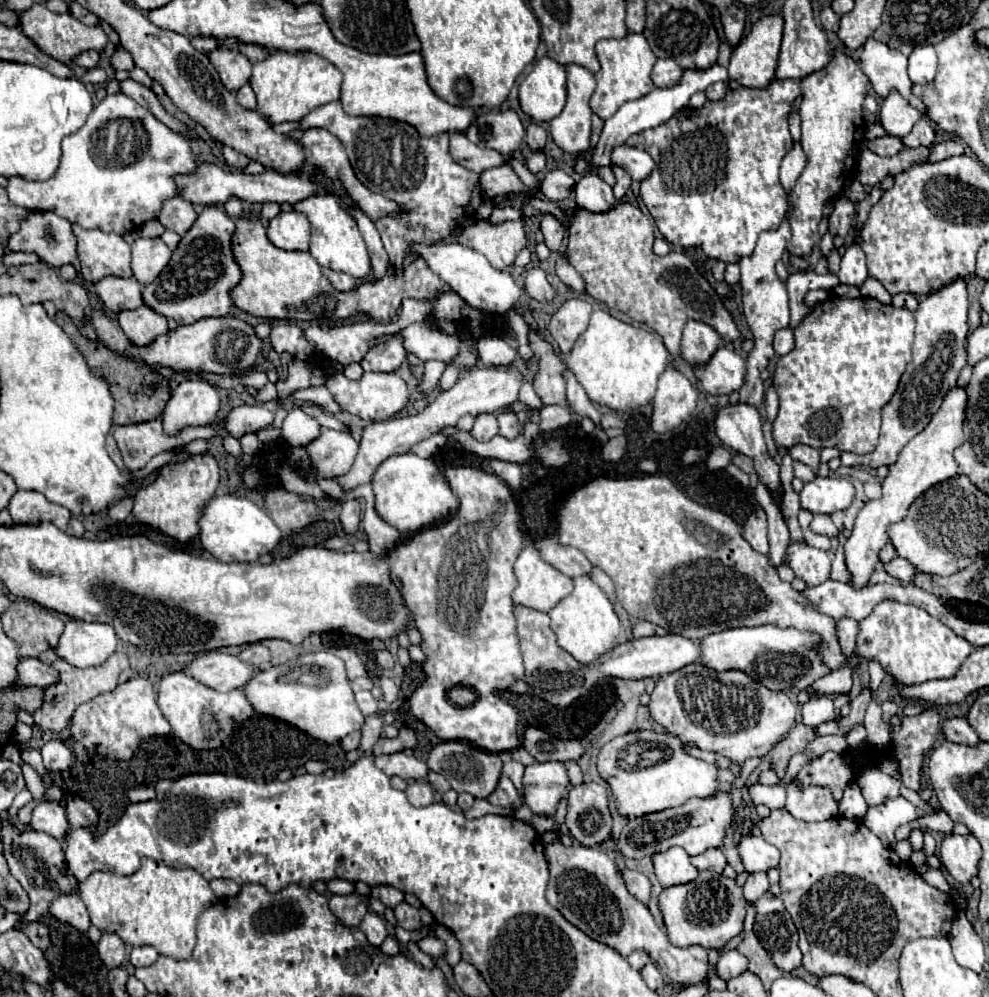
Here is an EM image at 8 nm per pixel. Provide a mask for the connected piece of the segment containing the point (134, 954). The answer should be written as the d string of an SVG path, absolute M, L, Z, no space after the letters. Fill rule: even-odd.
M138 946L138 948L132 948L130 952L130 962L134 966L150 966L156 962L156 958L158 958L158 952L152 946Z

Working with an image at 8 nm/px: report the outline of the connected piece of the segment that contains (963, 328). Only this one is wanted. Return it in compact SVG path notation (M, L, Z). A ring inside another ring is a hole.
M962 278L946 284L944 288L928 294L918 310L914 312L916 316L916 338L912 344L912 362L908 364L900 386L894 394L894 398L882 408L882 430L880 430L880 442L876 446L876 450L872 454L852 454L852 452L842 452L840 454L840 462L842 466L870 466L870 468L878 468L882 464L890 466L898 460L900 450L918 434L926 428L926 424L930 422L930 418L938 412L938 408L942 406L942 400L946 396L946 392L950 388L956 386L958 374L960 370L966 366L966 336L968 336L968 290L966 290L966 282Z

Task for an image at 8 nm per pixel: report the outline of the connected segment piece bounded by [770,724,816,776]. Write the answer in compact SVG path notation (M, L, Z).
M796 724L796 726L786 734L786 738L770 752L772 770L774 770L778 776L784 776L788 760L790 760L794 754L802 752L814 738L816 738L816 730L814 730L814 728L804 726L804 724Z

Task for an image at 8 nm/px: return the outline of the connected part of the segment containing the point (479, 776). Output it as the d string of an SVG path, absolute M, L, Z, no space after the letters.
M460 740L442 742L442 744L434 746L428 756L428 766L430 766L430 770L442 774L456 792L468 792L474 798L490 796L490 792L494 792L494 788L498 786L498 780L502 776L502 760L498 754L480 750L480 748L472 746L470 742L460 742Z

